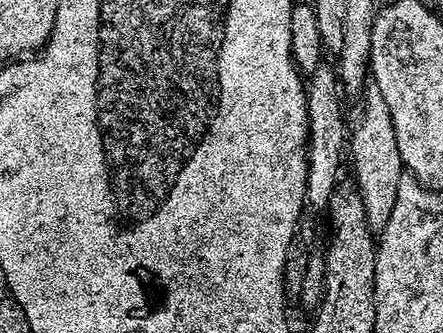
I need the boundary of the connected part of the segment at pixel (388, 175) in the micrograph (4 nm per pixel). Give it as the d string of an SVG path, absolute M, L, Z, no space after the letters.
M383 107L368 108L354 124L348 127L348 157L354 163L354 185L363 201L369 226L379 229L389 219L390 210L397 197L397 185L401 180L403 163L398 156L397 142L394 141L392 122Z

